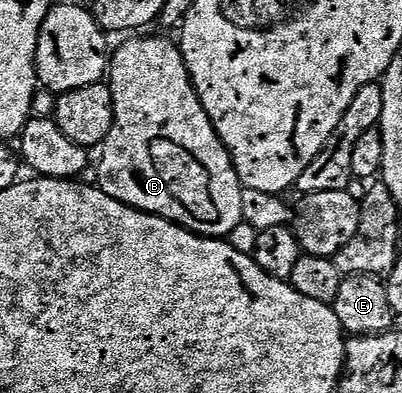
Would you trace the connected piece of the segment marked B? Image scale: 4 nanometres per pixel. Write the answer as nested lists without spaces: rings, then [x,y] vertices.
[[[128,36],[123,39],[120,47],[113,49],[110,54],[110,65],[107,67],[106,82],[112,88],[114,100],[114,124],[110,128],[110,136],[106,136],[102,149],[99,151],[100,162],[96,166],[98,180],[96,186],[106,196],[118,200],[122,204],[132,206],[135,210],[141,210],[147,214],[156,214],[165,218],[167,222],[175,222],[178,226],[185,226],[193,234],[202,234],[206,238],[227,239],[228,234],[244,221],[242,212],[242,194],[244,187],[240,184],[240,177],[236,166],[232,163],[232,157],[228,149],[222,144],[206,108],[202,108],[198,92],[194,88],[192,78],[188,75],[188,69],[184,63],[184,57],[180,55],[180,47],[175,41],[168,38],[140,38],[144,36]]]

